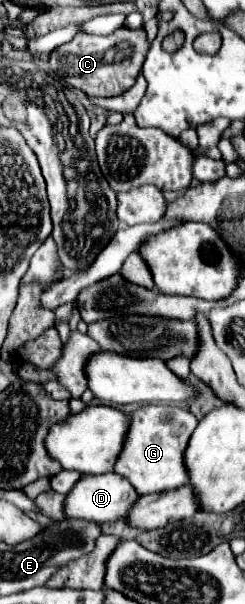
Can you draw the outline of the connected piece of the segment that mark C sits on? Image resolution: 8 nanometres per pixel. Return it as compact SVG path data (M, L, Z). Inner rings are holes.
M119 27L111 35L77 35L49 53L49 67L87 97L115 97L135 85L149 45L145 29Z

